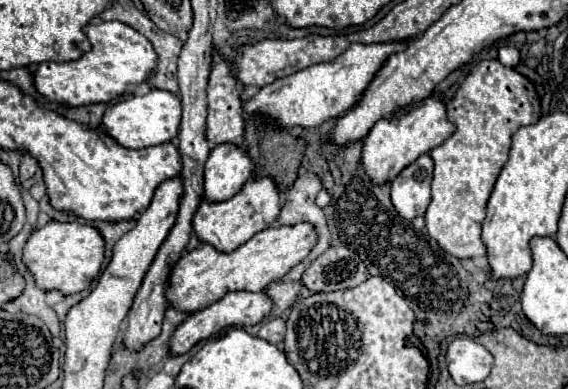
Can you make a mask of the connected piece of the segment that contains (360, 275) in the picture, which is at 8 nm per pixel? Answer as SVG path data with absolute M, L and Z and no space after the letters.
M329 247L303 273L303 285L315 293L355 287L369 279L365 263L347 247Z

